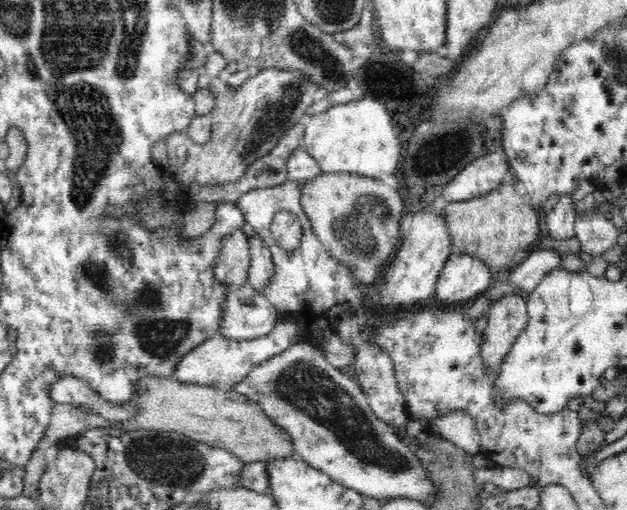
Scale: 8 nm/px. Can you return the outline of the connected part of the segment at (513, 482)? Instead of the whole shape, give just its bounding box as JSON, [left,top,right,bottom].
[473,466,531,492]

